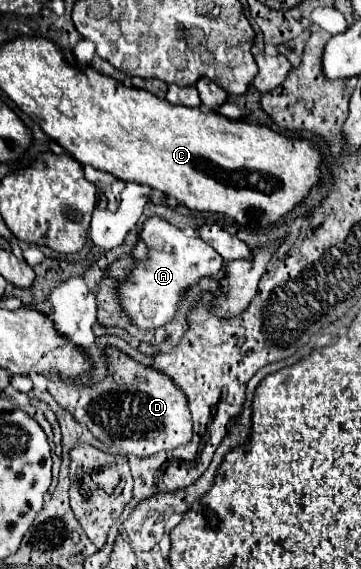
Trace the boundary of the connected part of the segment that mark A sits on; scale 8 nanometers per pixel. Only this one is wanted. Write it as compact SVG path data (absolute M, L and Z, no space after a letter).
M156 215L144 221L138 239L146 243L148 257L134 261L132 269L116 285L116 295L132 325L138 329L158 329L172 321L186 297L186 291L200 279L214 277L222 269L224 261L200 237L188 237L176 225Z

